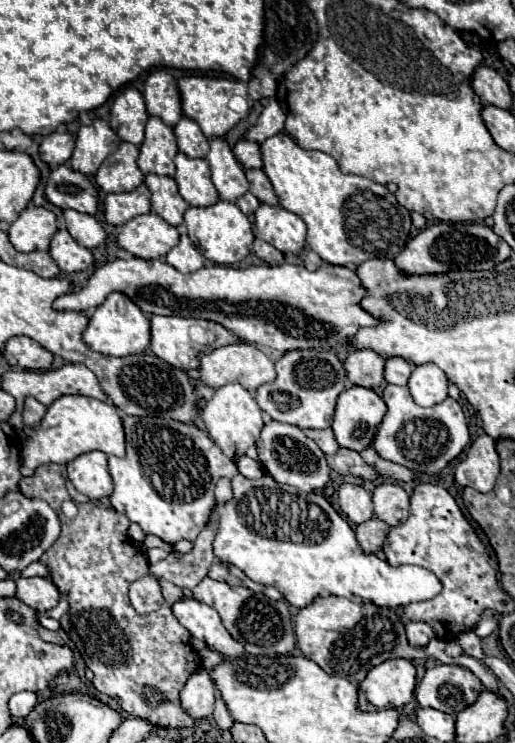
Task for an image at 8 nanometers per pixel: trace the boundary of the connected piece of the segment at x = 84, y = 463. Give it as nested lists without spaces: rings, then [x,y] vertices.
[[[90,451],[68,463],[68,477],[74,487],[90,499],[102,499],[112,493],[108,457],[102,451]]]

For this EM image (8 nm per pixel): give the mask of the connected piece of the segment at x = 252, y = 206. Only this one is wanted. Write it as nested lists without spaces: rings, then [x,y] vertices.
[[[248,191],[248,193],[244,193],[238,201],[236,201],[236,205],[246,213],[246,215],[252,215],[256,209],[258,209],[258,205],[260,205],[260,201]]]

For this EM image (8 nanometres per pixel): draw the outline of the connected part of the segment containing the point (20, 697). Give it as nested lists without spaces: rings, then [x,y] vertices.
[[[22,691],[22,693],[14,693],[10,697],[10,713],[12,717],[18,721],[18,719],[24,719],[38,703],[38,695],[36,693],[30,693],[30,691]]]

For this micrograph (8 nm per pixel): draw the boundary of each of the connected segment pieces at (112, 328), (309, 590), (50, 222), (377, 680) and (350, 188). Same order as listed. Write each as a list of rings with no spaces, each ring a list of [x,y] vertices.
[[[110,293],[110,297],[106,297],[106,301],[90,313],[90,321],[82,337],[92,351],[104,355],[124,357],[142,353],[150,345],[150,319],[146,313],[142,313],[142,309],[138,309],[138,305],[134,305],[134,301],[122,297],[122,293]]]
[[[268,473],[260,479],[248,479],[236,475],[232,479],[234,497],[218,507],[220,527],[214,539],[214,555],[220,561],[230,561],[240,567],[246,577],[262,585],[274,585],[292,607],[306,607],[314,603],[316,597],[350,597],[350,593],[362,601],[370,601],[378,607],[406,607],[410,603],[428,601],[442,591],[438,577],[416,565],[390,565],[386,559],[380,559],[376,553],[366,553],[360,549],[350,523],[338,515],[338,511],[326,501],[322,493],[304,493],[296,487],[282,485],[274,481]]]
[[[28,205],[18,221],[14,221],[8,229],[8,237],[12,245],[22,251],[46,251],[50,245],[50,239],[58,231],[56,227],[56,215],[44,207]]]
[[[390,659],[370,669],[360,683],[360,709],[378,711],[404,707],[416,687],[416,667],[406,659]]]
[[[284,131],[266,139],[262,143],[262,159],[264,171],[274,185],[274,191],[280,199],[280,205],[296,215],[300,215],[308,227],[306,243],[314,249],[326,263],[332,265],[360,265],[368,259],[392,259],[396,257],[404,245],[408,243],[408,235],[412,229],[410,211],[398,205],[394,193],[376,181],[370,181],[360,175],[344,175],[334,157],[322,151],[302,149],[290,135]]]

